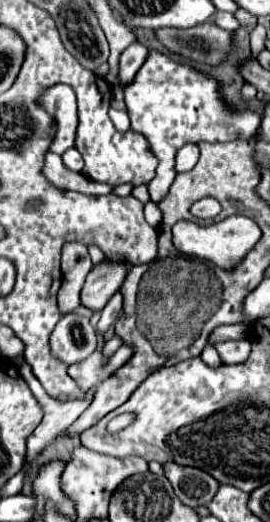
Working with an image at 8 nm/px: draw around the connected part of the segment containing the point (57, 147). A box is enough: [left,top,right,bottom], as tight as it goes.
[37,85,77,155]

